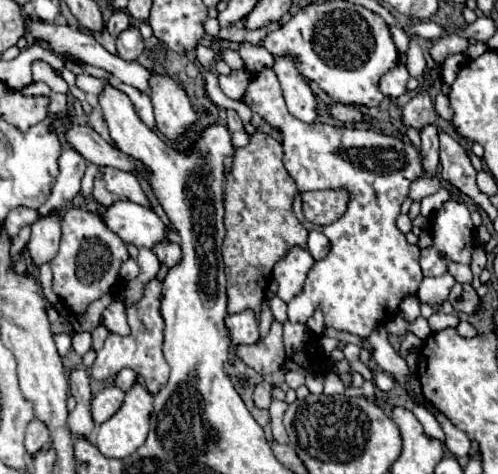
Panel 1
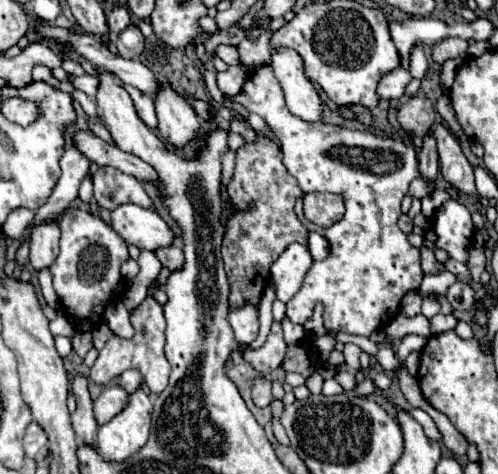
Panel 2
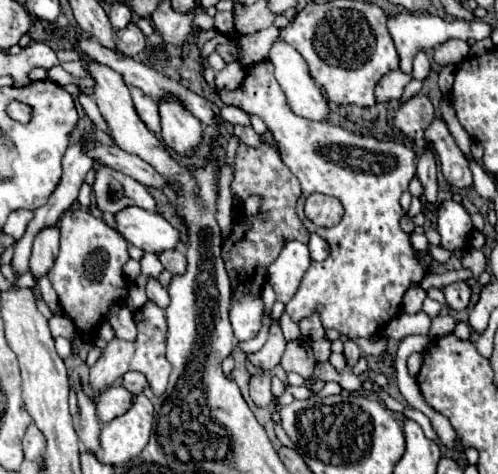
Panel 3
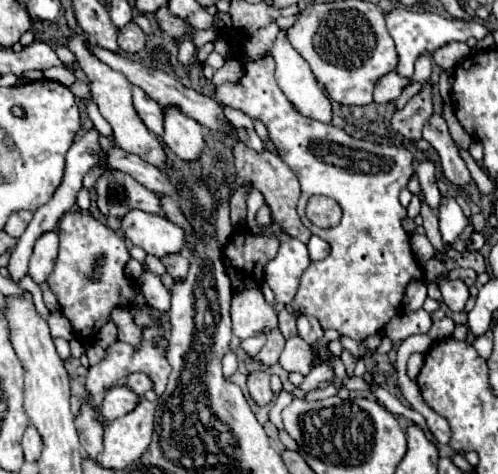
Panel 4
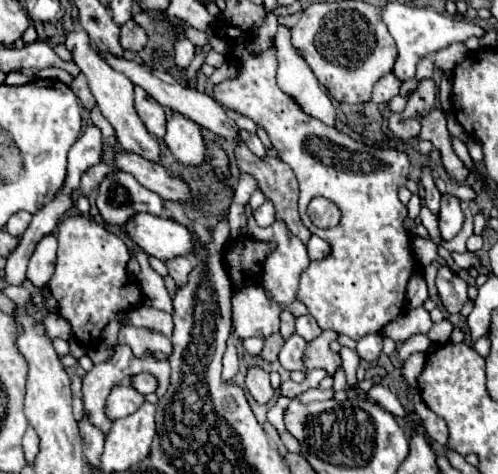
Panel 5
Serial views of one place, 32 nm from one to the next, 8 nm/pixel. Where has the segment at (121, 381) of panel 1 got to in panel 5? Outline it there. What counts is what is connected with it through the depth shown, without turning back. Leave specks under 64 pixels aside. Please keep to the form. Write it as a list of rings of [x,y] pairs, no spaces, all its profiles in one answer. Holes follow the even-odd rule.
[[[142,372],[142,374],[136,374],[136,376],[132,378],[132,386],[134,386],[138,392],[142,392],[142,394],[150,394],[150,392],[156,392],[158,380],[156,380],[152,374]]]

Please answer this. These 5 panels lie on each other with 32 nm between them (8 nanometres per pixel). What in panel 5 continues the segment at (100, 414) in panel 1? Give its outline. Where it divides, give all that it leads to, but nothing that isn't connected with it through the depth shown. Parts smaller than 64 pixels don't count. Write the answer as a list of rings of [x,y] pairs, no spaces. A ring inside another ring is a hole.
[[[116,386],[108,396],[108,404],[106,404],[108,418],[110,420],[126,418],[134,414],[144,402],[146,402],[146,396],[140,394],[134,386]]]

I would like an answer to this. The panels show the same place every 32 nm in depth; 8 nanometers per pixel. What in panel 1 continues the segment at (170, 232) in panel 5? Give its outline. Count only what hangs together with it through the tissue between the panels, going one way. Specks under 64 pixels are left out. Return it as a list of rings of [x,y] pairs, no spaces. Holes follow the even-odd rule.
[[[120,202],[108,208],[106,216],[102,218],[106,226],[126,244],[134,244],[138,248],[154,248],[156,244],[168,242],[168,228],[152,208]]]

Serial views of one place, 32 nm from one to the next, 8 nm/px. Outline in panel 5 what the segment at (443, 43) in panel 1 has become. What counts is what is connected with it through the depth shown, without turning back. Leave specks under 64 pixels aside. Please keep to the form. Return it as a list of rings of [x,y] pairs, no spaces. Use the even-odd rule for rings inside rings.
[[[452,44],[440,52],[434,54],[434,64],[436,68],[440,68],[444,74],[450,74],[452,68],[456,64],[460,64],[460,60],[464,60],[468,54],[468,48],[464,44]]]

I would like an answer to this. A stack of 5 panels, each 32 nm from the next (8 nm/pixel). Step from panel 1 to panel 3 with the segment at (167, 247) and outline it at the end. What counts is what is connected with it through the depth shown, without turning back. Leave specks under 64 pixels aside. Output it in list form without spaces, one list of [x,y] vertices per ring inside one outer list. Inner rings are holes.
[[[180,244],[176,252],[164,252],[164,256],[158,256],[158,258],[172,276],[186,272],[186,246],[184,244]]]

